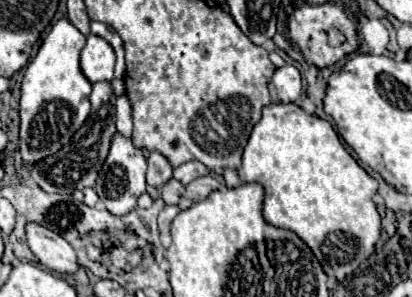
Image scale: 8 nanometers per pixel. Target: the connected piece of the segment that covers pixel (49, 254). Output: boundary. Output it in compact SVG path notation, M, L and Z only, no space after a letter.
M28 224L28 246L42 266L60 274L74 274L78 270L78 258L74 248L56 232Z

